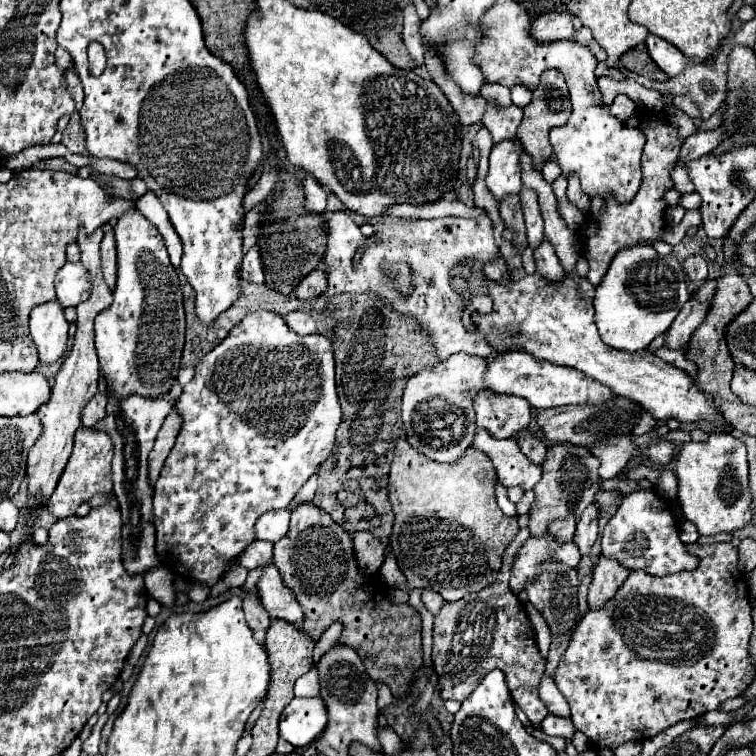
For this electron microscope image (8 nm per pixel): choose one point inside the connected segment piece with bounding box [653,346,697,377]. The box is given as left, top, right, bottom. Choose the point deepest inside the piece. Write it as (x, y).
(677, 358)

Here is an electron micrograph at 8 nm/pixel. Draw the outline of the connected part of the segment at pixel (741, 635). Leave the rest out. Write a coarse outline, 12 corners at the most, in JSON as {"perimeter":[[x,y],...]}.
{"perimeter":[[730,543],[630,571],[554,681],[594,749],[752,683]]}

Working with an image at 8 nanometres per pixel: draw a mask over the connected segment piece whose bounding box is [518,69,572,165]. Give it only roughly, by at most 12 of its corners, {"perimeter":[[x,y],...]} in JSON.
{"perimeter":[[546,69],[522,111],[518,141],[540,165],[550,129],[572,111],[564,75]]}

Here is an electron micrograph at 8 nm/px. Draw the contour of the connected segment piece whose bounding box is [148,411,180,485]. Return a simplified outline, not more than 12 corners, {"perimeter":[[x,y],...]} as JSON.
{"perimeter":[[172,411],[162,423],[148,455],[148,481],[156,485],[170,449],[180,417]]}

